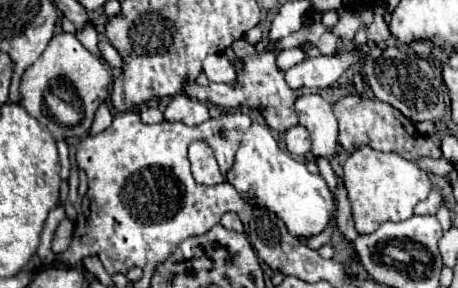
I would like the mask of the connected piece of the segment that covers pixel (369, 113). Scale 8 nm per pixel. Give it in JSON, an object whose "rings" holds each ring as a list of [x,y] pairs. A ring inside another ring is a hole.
{"rings":[[[341,97],[335,107],[333,113],[339,121],[339,143],[347,153],[353,153],[357,147],[369,145],[377,151],[391,151],[397,153],[405,159],[417,159],[417,157],[433,157],[433,159],[441,159],[441,147],[437,145],[435,139],[425,137],[425,135],[417,135],[415,133],[415,125],[395,107],[381,103],[377,99],[361,99],[361,97]]]}

